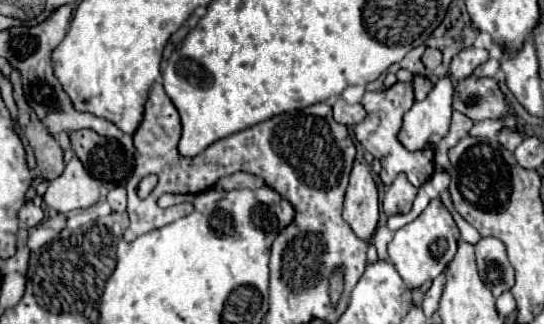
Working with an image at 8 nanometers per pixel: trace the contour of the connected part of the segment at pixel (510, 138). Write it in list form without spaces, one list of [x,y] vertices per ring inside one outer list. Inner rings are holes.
[[[501,130],[501,134],[497,134],[497,138],[499,138],[499,142],[501,142],[507,150],[513,152],[513,150],[523,142],[525,134],[523,134],[523,132],[517,134],[517,130]]]

